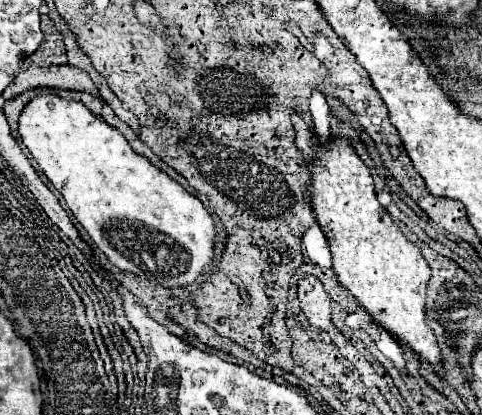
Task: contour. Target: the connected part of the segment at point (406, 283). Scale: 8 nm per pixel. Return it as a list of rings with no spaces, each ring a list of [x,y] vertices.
[[[298,114],[292,116],[292,122],[296,128],[296,146],[310,162],[312,186],[308,188],[308,194],[316,212],[316,222],[328,238],[334,264],[332,268],[340,284],[346,286],[376,326],[382,326],[390,336],[404,342],[408,350],[426,364],[426,368],[442,376],[446,368],[442,364],[440,346],[434,330],[426,322],[426,286],[432,274],[430,266],[376,200],[372,176],[366,164],[352,150],[350,142],[340,138],[330,140],[320,148],[318,138],[314,138],[310,126],[306,126]]]

